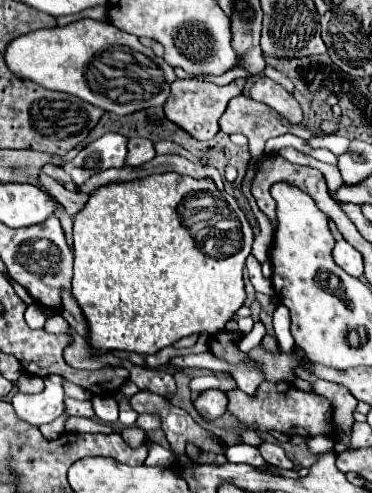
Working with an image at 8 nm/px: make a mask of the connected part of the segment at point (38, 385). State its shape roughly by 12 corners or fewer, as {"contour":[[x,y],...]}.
{"contour":[[25,371],[16,382],[22,393],[44,389],[43,379]]}

